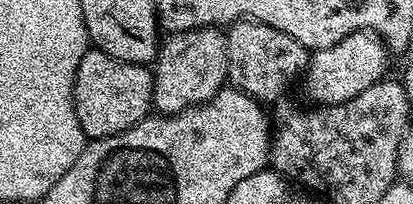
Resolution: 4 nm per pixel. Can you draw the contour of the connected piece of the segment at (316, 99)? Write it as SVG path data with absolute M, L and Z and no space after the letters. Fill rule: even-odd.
M368 31L347 35L339 43L318 49L310 56L303 74L305 93L317 105L345 105L386 76L389 56L390 50L380 37Z

